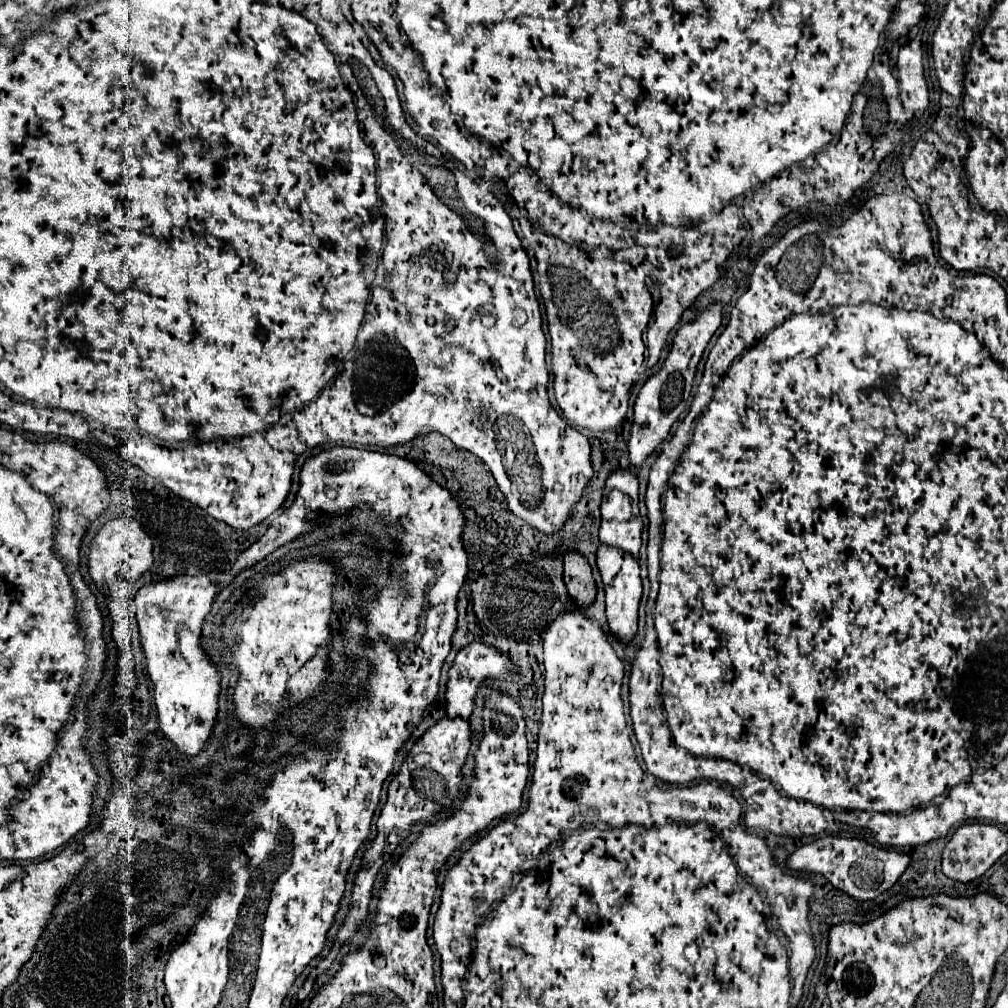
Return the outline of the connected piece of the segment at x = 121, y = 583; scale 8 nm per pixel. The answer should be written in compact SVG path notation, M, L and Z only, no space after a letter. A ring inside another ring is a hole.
M131 517L113 519L97 531L87 553L87 565L95 587L111 587L111 594L107 596L111 618L125 617L131 588L141 577L141 573L145 573L153 563L151 553L153 553L151 537Z

